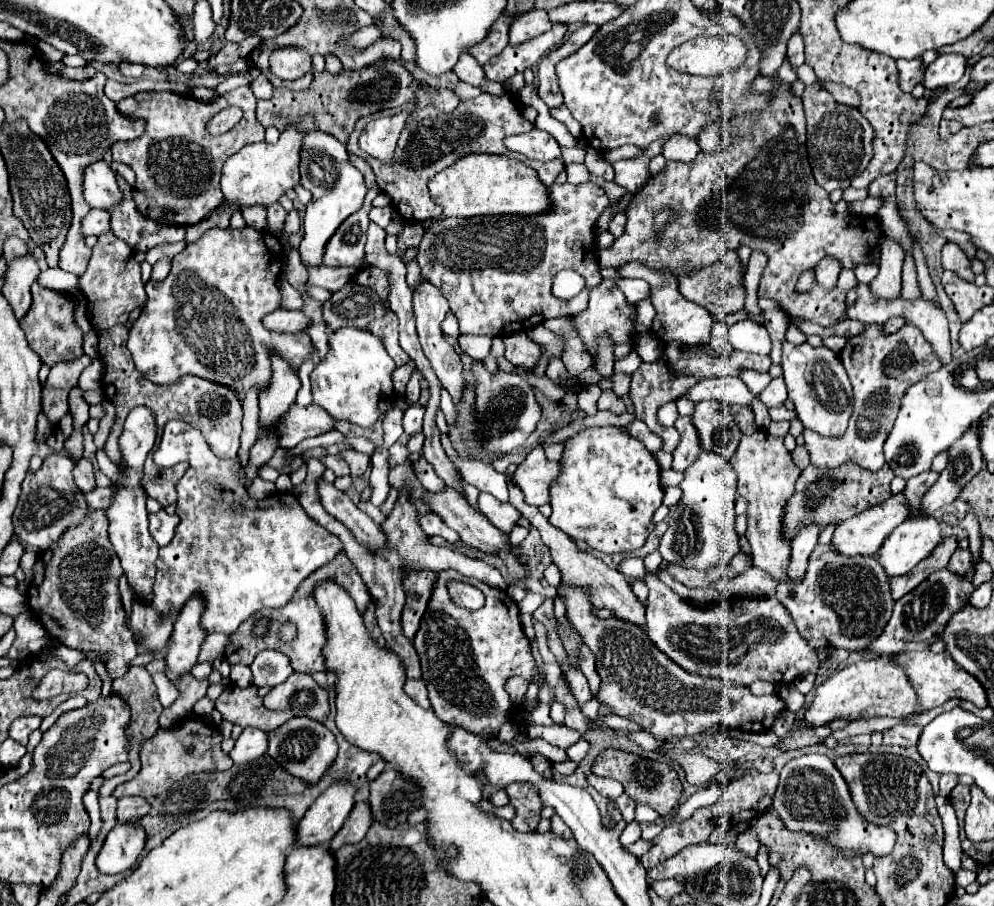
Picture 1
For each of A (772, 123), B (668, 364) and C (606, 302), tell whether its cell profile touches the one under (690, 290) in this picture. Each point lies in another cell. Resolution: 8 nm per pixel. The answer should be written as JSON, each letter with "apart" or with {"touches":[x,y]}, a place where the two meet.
{"A":{"touches":[707,266]},"B":"apart","C":"apart"}

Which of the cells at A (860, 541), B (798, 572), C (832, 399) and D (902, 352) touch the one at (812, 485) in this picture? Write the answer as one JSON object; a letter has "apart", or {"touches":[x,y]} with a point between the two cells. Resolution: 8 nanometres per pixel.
{"A":{"touches":[864,511]},"B":{"touches":[804,527]},"C":"apart","D":{"touches":[847,462]}}

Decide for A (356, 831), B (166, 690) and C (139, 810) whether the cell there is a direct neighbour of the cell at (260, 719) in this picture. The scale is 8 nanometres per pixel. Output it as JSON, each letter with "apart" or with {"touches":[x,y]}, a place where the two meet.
{"A":"apart","B":"apart","C":"apart"}

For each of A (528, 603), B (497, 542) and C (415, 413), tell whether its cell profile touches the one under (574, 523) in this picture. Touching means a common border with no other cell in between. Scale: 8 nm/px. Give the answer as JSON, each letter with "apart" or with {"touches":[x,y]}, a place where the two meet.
{"A":"apart","B":"apart","C":"apart"}

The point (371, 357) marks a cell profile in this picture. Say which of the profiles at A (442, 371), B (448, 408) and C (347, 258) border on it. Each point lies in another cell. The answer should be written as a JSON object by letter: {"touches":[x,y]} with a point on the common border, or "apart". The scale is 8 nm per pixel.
{"A":"apart","B":"apart","C":"apart"}

